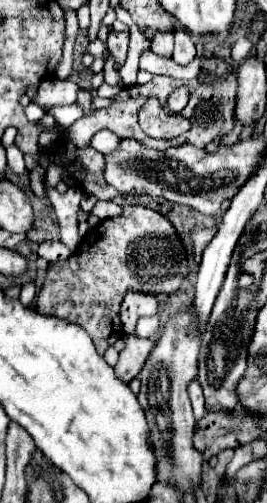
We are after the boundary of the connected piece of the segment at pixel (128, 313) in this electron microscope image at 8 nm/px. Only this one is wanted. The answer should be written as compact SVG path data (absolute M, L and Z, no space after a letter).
M127 290L125 300L121 304L121 324L127 334L135 332L137 318L157 314L157 296L155 294L139 294L137 290Z

